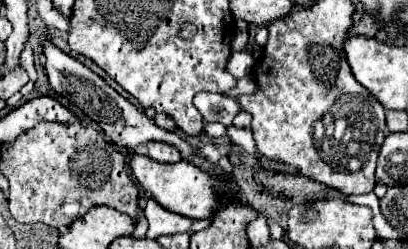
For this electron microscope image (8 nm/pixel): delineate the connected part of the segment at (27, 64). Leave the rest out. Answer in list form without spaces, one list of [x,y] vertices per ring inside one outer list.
[[[29,41],[25,43],[25,49],[23,49],[23,53],[21,53],[21,67],[29,73],[29,79],[31,79],[31,81],[37,79],[35,65],[33,65],[33,49],[31,49],[31,43],[29,43]]]

